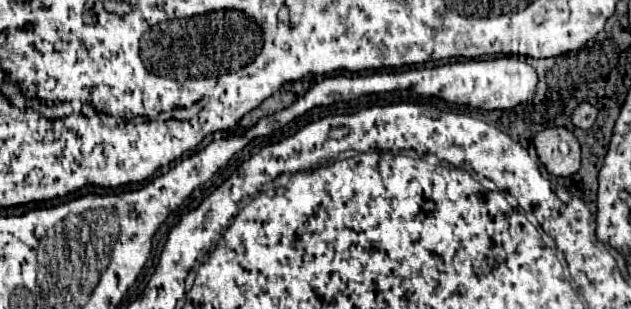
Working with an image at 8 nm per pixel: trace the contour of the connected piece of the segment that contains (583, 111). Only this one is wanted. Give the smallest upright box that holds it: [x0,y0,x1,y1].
[572,102,598,130]

